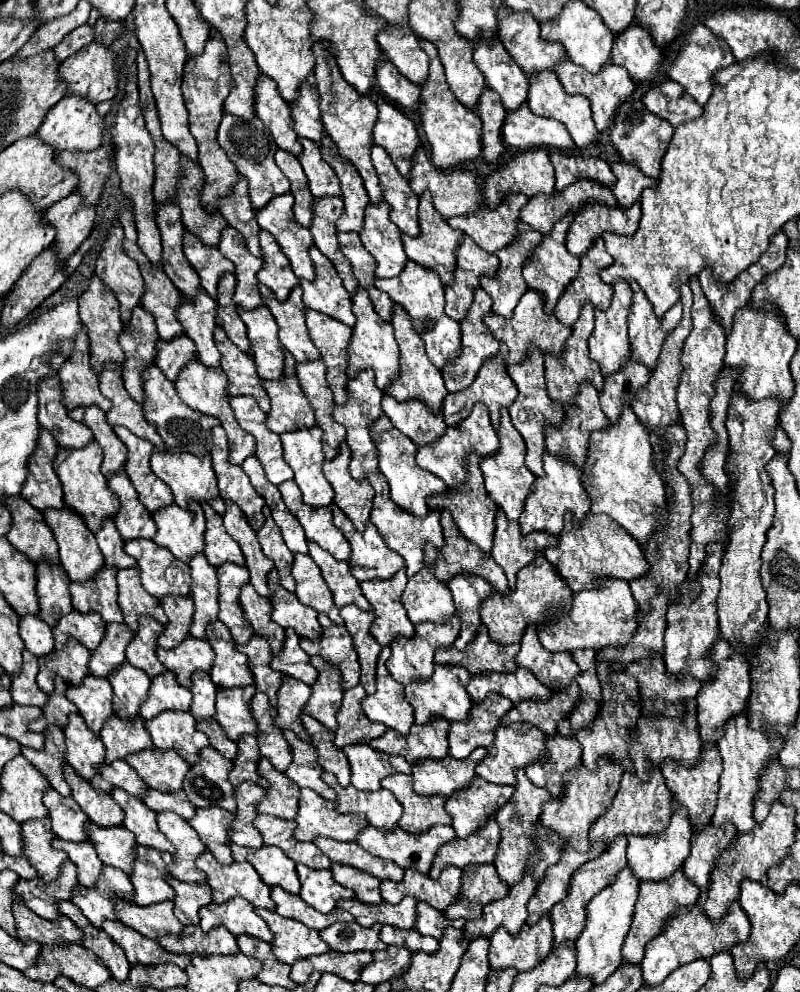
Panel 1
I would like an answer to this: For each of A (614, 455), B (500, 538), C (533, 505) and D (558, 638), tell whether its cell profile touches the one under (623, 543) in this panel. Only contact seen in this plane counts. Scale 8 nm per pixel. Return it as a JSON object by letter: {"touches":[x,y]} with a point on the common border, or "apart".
{"A":{"touches":[617,525]},"B":{"touches":[552,546]},"C":{"touches":[574,518]},"D":{"touches":[598,582]}}

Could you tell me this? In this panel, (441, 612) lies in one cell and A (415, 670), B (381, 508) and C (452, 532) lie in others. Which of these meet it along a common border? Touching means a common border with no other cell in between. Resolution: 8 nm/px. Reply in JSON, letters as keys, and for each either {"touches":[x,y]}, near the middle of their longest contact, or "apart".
{"A":{"touches":[435,621]},"B":{"touches":[423,557]},"C":{"touches":[435,568]}}

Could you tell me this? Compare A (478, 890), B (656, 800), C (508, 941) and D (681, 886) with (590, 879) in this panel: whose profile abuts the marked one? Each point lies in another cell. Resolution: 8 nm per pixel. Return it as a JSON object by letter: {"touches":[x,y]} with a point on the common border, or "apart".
{"A":"apart","B":{"touches":[615,838]},"C":{"touches":[552,927]},"D":"apart"}

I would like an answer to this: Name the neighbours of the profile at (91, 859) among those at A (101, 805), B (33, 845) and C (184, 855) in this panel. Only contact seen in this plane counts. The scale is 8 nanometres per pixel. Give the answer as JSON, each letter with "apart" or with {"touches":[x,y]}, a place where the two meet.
{"A":"apart","B":{"touches":[56,847]},"C":"apart"}

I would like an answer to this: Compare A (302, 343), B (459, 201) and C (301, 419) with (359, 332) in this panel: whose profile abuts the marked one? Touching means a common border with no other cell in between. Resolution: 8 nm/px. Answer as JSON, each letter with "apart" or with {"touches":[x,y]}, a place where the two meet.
{"A":"apart","B":"apart","C":"apart"}

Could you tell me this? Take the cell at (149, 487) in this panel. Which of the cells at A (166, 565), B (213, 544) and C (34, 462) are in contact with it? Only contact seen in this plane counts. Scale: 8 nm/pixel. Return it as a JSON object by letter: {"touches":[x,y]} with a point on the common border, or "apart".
{"A":"apart","B":"apart","C":"apart"}

